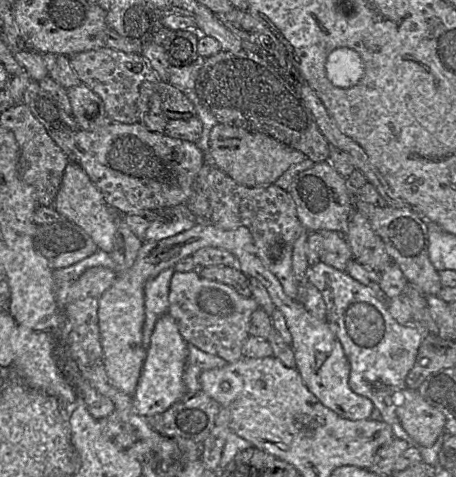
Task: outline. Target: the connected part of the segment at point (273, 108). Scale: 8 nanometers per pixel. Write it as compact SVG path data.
M240 50L205 58L194 92L219 123L270 136L302 152L314 163L329 160L331 146L319 130L299 90L258 54Z

